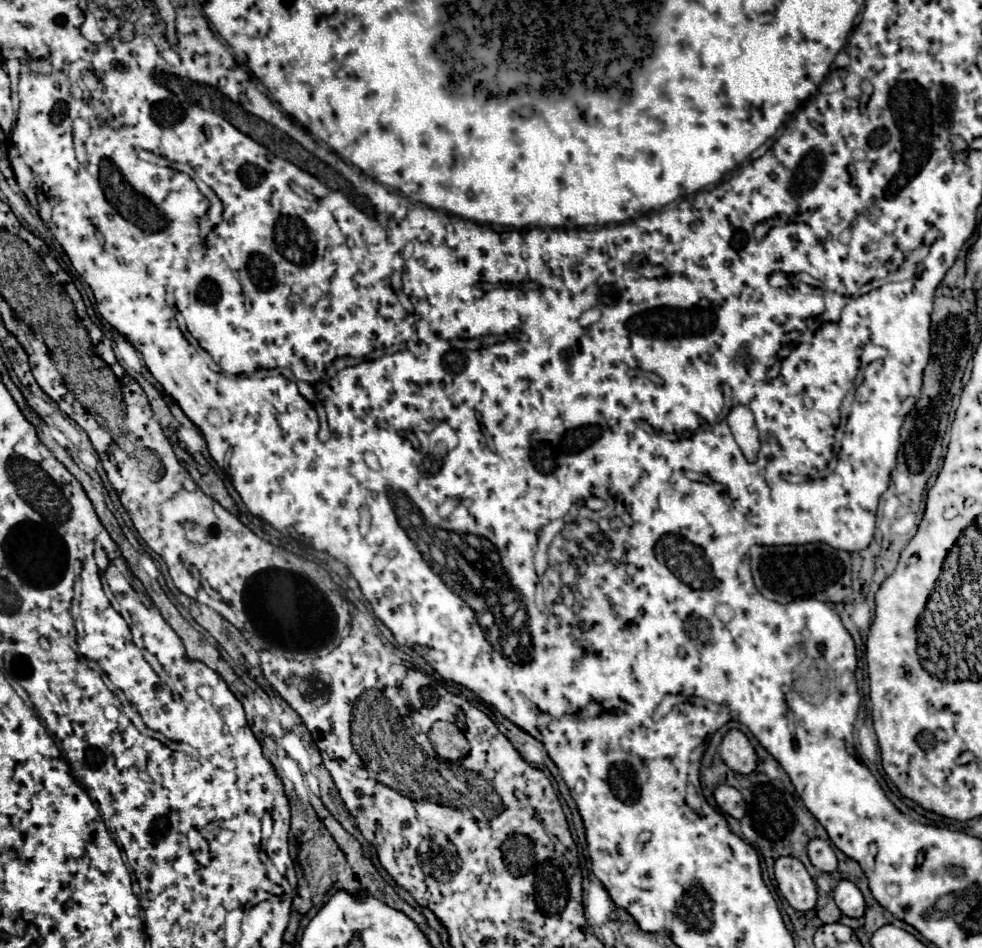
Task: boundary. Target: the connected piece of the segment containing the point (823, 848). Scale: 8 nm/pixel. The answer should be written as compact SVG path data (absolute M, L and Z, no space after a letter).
M812 839L812 843L808 843L808 857L816 869L820 869L824 873L836 871L836 855L828 841Z

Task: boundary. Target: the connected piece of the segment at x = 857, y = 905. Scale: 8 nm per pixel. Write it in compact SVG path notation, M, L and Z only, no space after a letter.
M840 881L834 889L834 901L838 905L838 909L846 915L846 917L862 917L864 915L864 897L860 893L860 889L852 883L852 881Z

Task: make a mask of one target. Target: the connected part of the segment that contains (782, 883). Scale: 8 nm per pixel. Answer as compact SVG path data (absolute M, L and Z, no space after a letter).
M780 857L774 865L780 893L796 911L810 911L816 905L816 885L806 867L794 857Z

